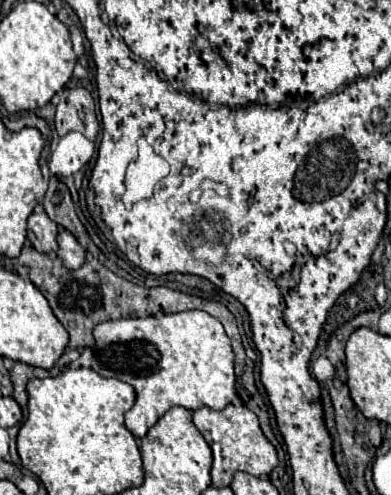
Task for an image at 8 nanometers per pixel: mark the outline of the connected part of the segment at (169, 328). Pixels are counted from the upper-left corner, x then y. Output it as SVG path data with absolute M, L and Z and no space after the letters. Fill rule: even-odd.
M188 310L188 312L176 312L176 314L162 314L162 312L158 312L156 316L148 316L148 318L108 320L108 322L102 322L100 326L96 326L92 334L94 334L94 340L96 340L96 354L94 354L94 360L92 360L92 370L98 372L104 378L118 378L118 380L130 384L136 390L136 404L126 412L126 428L136 438L146 436L146 432L158 422L158 418L162 418L172 406L182 406L186 410L198 410L200 406L208 406L212 410L222 410L236 396L236 388L234 388L234 352L232 352L232 346L230 346L230 338L226 336L222 324L216 318L212 318L210 314L202 312L202 310Z

